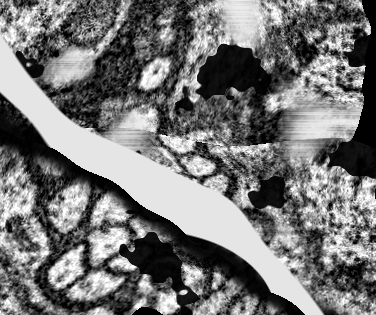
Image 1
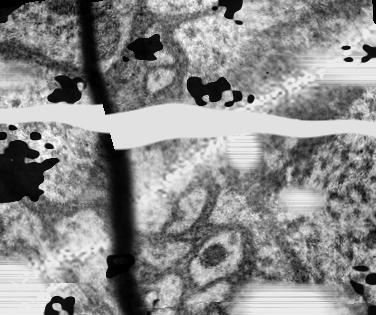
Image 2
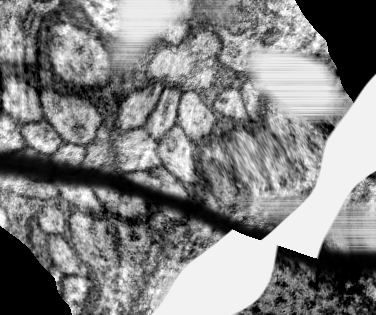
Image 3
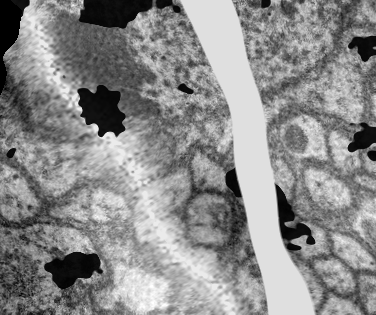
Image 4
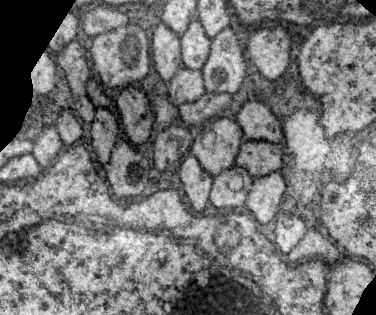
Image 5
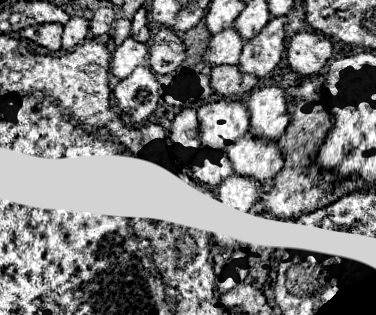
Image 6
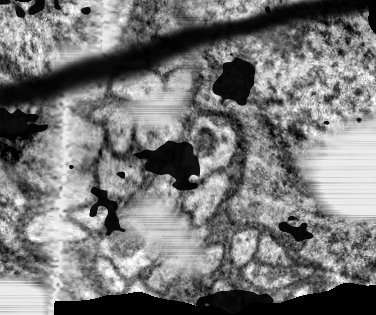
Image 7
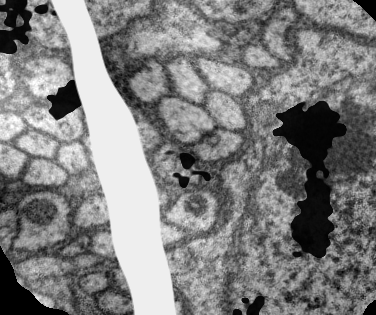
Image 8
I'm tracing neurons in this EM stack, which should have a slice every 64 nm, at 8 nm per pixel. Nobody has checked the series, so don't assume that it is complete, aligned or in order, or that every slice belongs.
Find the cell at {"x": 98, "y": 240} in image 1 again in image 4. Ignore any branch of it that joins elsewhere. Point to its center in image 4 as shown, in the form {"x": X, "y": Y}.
{"x": 339, "y": 276}

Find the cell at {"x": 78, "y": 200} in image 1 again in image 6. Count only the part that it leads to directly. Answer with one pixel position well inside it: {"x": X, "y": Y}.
{"x": 307, "y": 53}

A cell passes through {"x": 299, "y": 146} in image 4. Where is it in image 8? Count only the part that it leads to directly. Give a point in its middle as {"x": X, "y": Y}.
{"x": 199, "y": 211}

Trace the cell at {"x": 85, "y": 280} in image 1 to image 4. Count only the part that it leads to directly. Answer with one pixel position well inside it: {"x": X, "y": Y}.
{"x": 372, "y": 293}

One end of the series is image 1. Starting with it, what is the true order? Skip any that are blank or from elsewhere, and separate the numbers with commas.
1, 7, 2, 6, 8, 3, 5, 4

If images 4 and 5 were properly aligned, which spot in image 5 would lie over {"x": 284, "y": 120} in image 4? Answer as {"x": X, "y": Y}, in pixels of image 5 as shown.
{"x": 136, "y": 190}

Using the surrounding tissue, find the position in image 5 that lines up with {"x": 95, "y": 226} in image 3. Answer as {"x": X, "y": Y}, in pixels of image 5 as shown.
{"x": 85, "y": 170}

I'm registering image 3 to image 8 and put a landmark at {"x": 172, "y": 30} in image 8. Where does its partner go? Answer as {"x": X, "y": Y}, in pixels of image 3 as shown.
{"x": 191, "y": 62}

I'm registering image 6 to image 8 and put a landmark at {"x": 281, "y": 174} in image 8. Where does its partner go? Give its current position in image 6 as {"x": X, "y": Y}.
{"x": 123, "y": 238}

